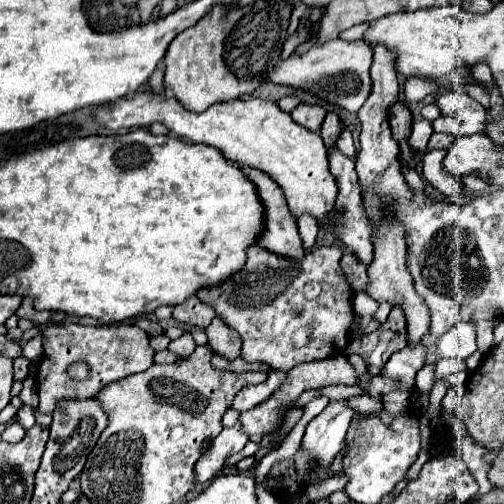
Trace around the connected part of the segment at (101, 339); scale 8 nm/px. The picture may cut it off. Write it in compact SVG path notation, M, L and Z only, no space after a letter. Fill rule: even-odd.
M49 325L43 331L43 357L37 367L39 387L39 413L49 415L63 399L89 399L95 397L105 385L121 381L133 373L141 373L153 365L155 351L149 347L149 337L137 325ZM75 361L85 361L93 375L87 381L67 379L67 367Z

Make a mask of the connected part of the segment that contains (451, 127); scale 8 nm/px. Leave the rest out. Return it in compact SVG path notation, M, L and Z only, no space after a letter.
M445 91L439 95L437 105L441 109L441 115L433 121L435 131L463 137L479 133L485 125L485 107L465 93Z

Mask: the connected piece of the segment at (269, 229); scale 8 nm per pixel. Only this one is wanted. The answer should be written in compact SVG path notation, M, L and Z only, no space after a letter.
M249 169L247 175L255 183L259 199L265 207L265 231L257 243L261 243L261 247L267 251L287 255L287 259L293 261L301 261L305 257L305 251L297 233L297 219L289 213L283 191L271 177L261 171Z

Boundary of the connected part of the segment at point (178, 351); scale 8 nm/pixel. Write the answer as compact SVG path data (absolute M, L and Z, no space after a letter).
M185 331L179 339L173 339L169 345L167 345L167 349L171 351L171 353L175 353L177 357L189 357L193 351L195 351L195 341L193 341L193 337L191 337L191 333L189 331Z

